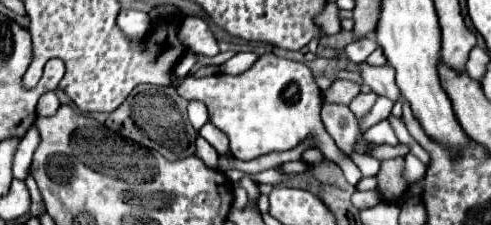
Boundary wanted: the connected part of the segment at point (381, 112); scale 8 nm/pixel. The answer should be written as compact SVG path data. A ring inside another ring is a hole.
M379 96L377 102L375 102L375 106L371 108L371 112L369 112L361 122L359 122L361 132L365 132L367 126L377 124L379 120L385 120L385 118L391 114L391 108L393 108L393 100L387 98L387 96Z

